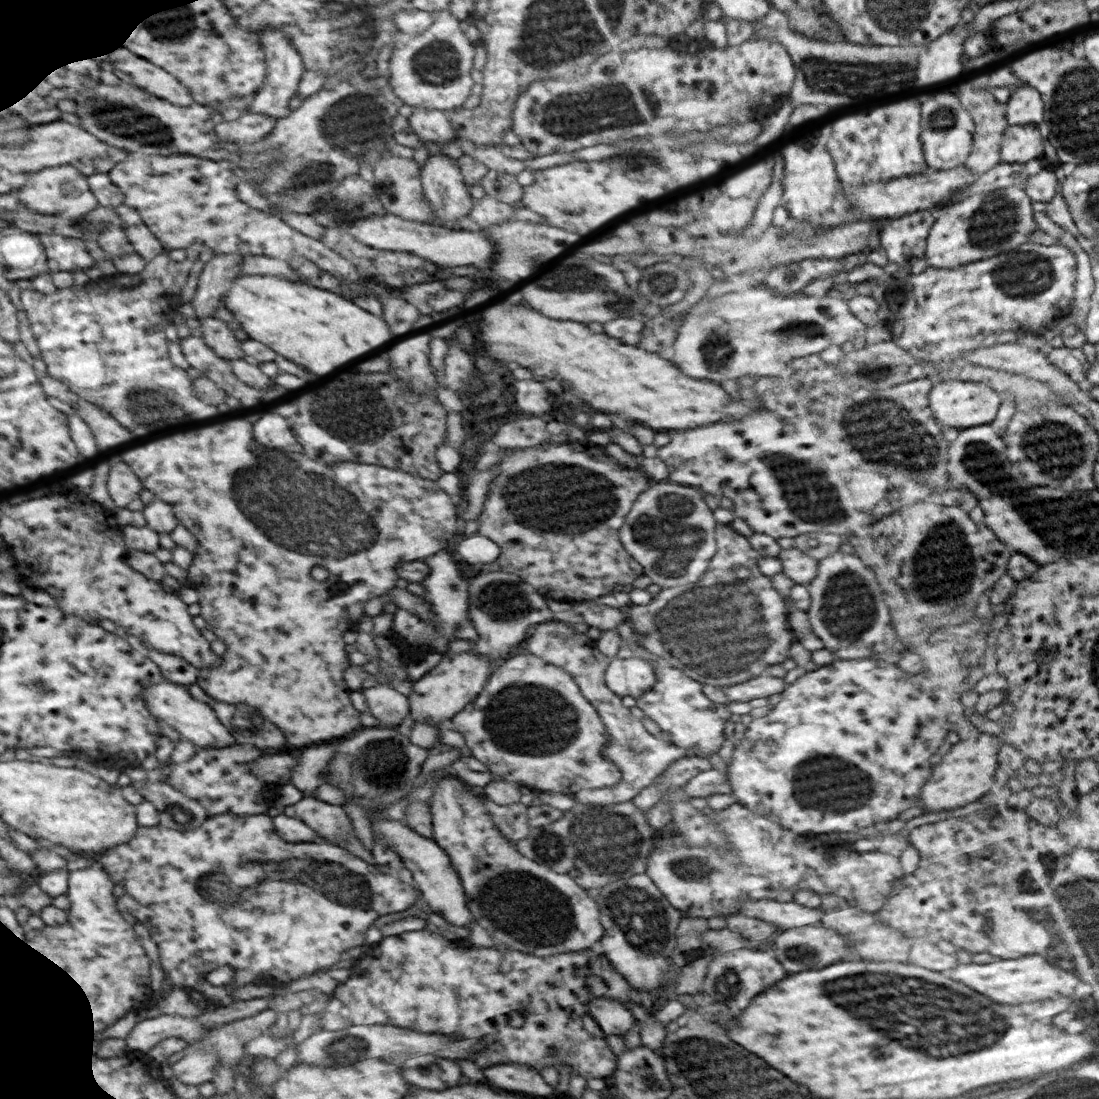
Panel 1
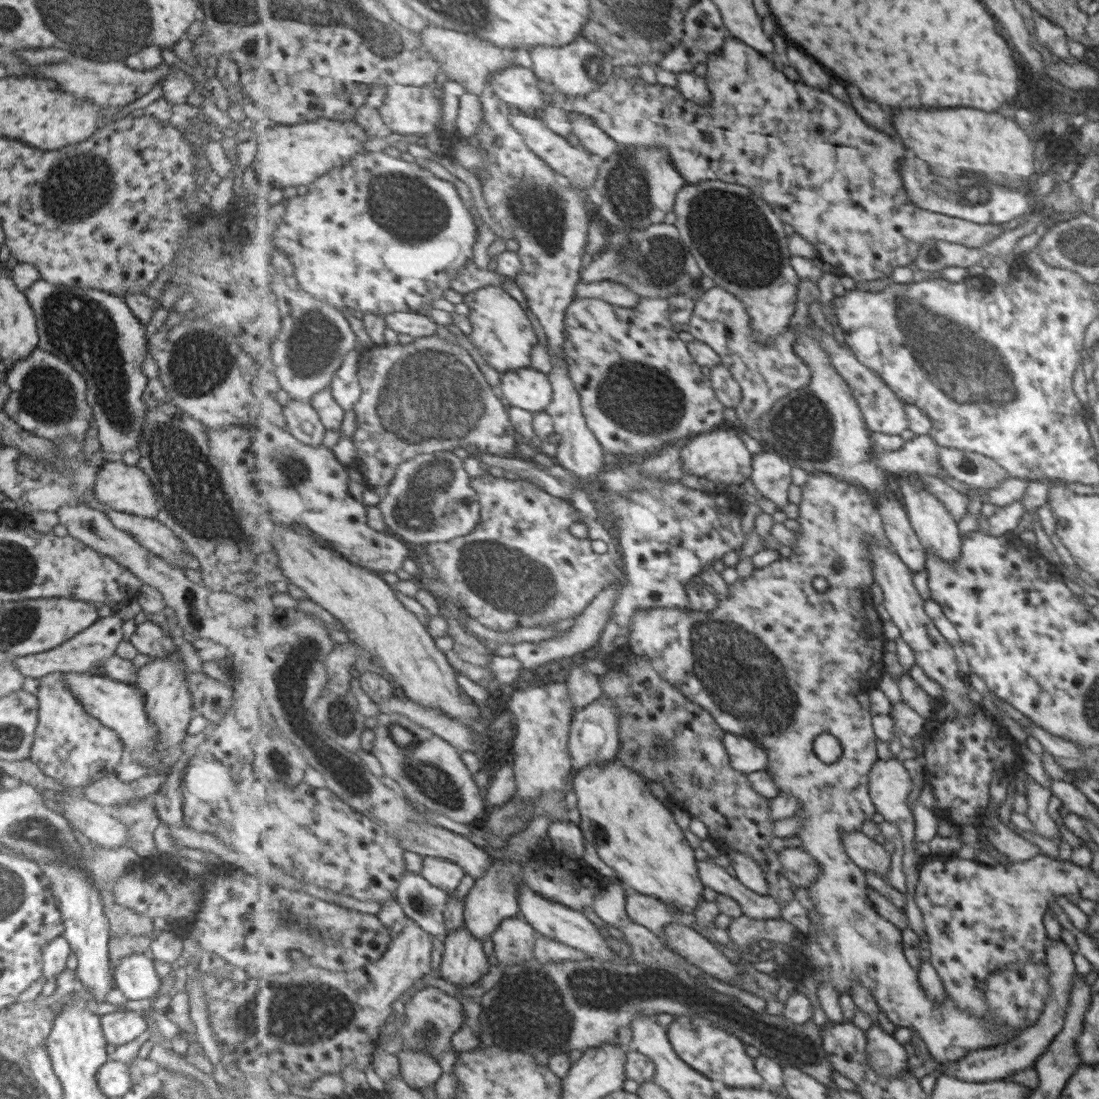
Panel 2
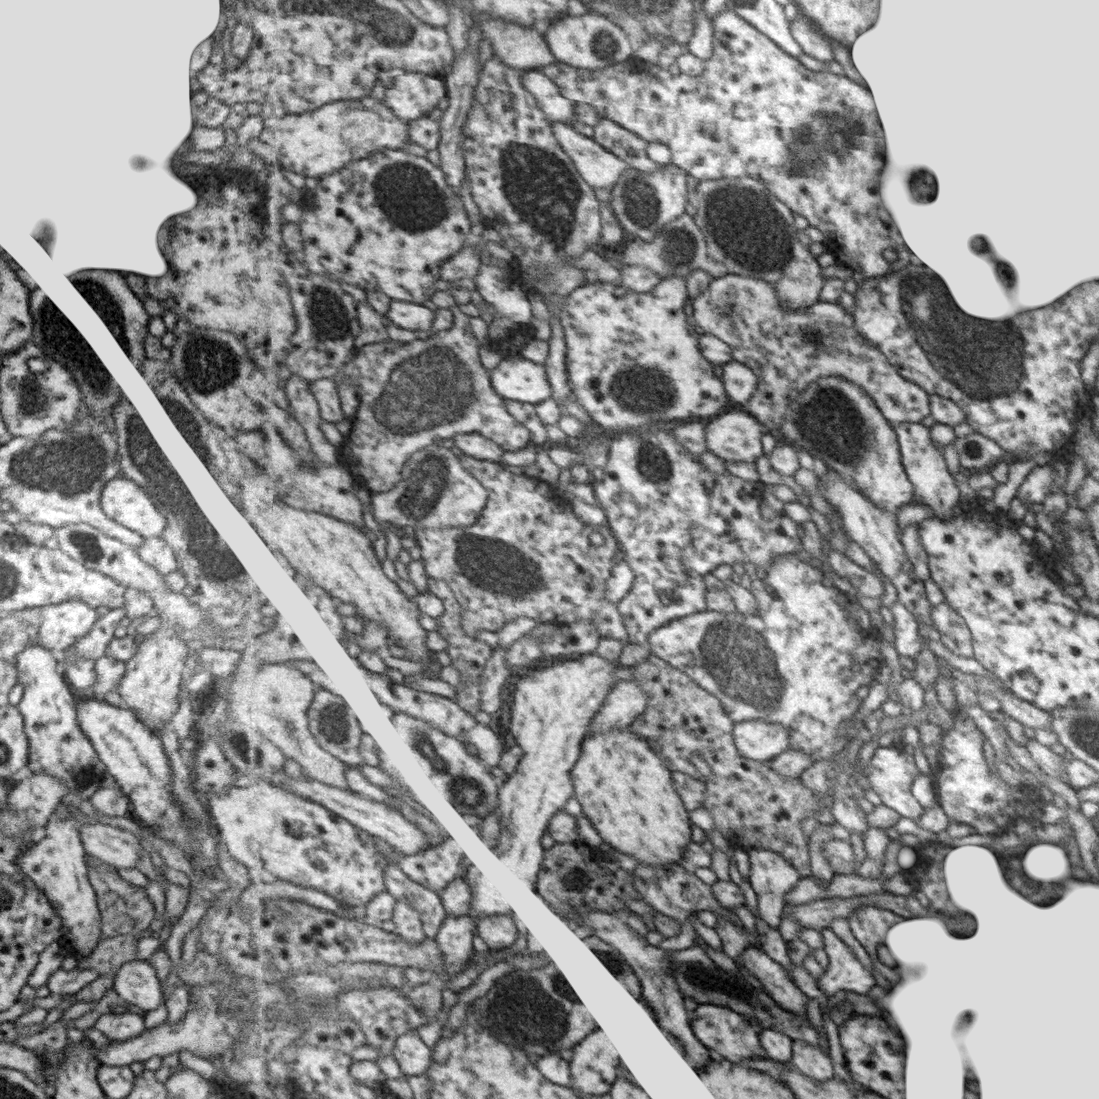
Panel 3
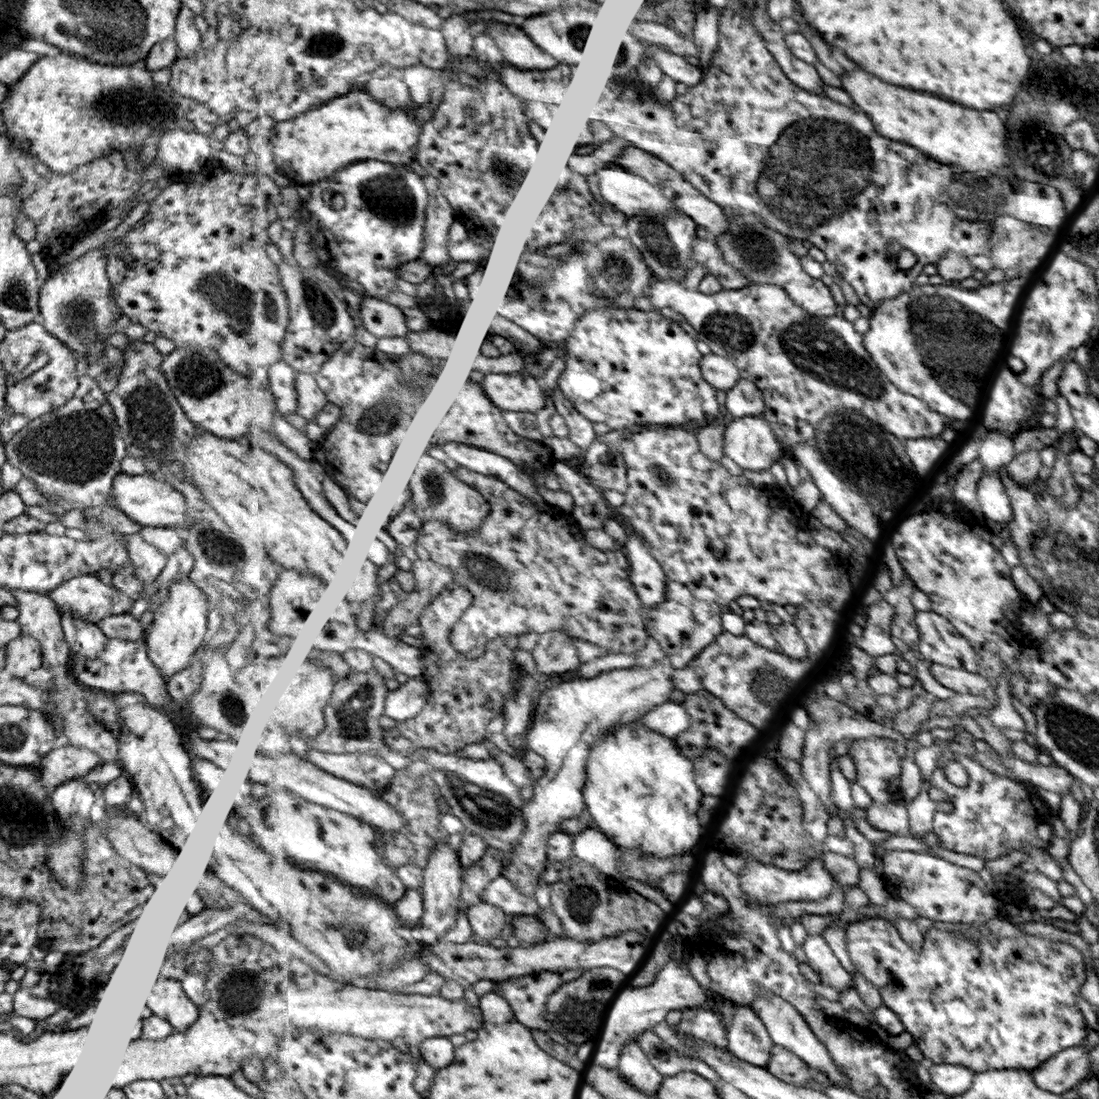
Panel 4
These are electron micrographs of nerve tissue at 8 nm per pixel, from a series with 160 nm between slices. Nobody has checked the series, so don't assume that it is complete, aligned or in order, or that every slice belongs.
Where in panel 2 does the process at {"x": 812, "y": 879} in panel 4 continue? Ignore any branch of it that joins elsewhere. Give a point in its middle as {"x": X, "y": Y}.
{"x": 755, "y": 878}

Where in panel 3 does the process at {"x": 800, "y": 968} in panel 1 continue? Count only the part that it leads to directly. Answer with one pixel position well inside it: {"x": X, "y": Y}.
{"x": 561, "y": 110}

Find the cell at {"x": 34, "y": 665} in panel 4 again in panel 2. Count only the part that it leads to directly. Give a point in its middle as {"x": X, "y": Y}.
{"x": 5, "y": 678}

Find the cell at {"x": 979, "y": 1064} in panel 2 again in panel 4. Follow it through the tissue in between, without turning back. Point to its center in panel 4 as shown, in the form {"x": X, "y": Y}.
{"x": 953, "y": 1080}

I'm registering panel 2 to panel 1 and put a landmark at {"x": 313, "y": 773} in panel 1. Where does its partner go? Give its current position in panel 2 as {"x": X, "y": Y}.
{"x": 862, "y": 452}

